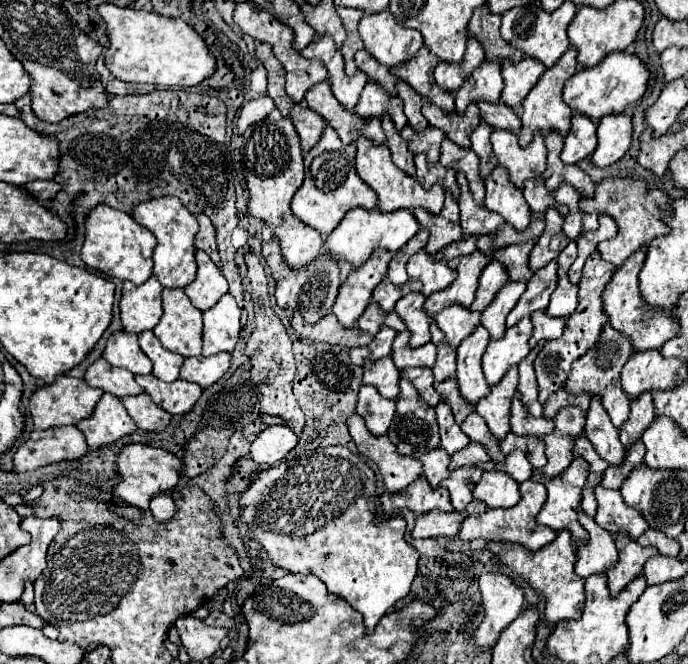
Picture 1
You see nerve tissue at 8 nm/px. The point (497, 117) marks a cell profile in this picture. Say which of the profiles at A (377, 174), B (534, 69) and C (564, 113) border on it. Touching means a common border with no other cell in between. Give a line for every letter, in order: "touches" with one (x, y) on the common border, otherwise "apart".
A: apart
B: touches (509, 106)
C: touches (520, 122)

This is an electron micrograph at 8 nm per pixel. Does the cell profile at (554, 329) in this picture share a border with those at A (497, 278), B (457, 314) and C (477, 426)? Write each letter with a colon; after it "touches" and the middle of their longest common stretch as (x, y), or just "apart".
A: apart
B: apart
C: apart

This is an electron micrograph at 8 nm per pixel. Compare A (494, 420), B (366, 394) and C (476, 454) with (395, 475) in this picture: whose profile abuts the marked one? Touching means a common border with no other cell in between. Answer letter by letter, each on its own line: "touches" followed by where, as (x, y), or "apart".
A: apart
B: touches (367, 427)
C: apart

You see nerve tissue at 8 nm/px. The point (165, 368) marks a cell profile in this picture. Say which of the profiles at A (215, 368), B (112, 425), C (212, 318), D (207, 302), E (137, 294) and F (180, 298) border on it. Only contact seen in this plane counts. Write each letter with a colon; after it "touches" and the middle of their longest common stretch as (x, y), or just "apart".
A: touches (180, 368)
B: apart
C: apart
D: apart
E: touches (145, 331)
F: touches (165, 347)

